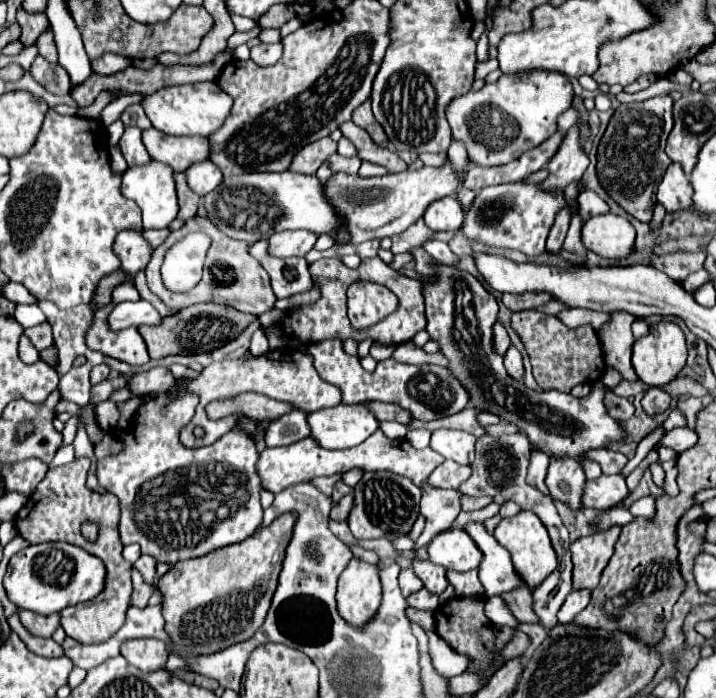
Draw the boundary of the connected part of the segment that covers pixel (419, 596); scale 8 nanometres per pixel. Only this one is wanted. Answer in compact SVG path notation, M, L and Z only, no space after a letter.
M420 589L408 601L416 609L436 609L438 607L438 601L440 601L440 595L434 595L434 593L428 593L426 589Z

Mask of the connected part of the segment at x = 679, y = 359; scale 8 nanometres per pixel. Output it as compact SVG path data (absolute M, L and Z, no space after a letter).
M660 321L656 325L650 325L648 335L636 339L634 345L632 345L632 365L634 365L634 371L636 371L636 375L644 383L648 383L652 387L660 387L660 385L672 381L680 373L684 363L686 363L684 333L672 321Z

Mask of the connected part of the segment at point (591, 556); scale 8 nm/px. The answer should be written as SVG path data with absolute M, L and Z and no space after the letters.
M614 525L608 531L580 537L570 545L574 563L574 589L594 589L600 583L600 575L614 553L618 535L620 527Z

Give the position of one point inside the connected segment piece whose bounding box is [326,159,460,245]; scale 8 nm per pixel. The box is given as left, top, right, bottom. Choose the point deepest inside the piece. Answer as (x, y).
(378, 207)

